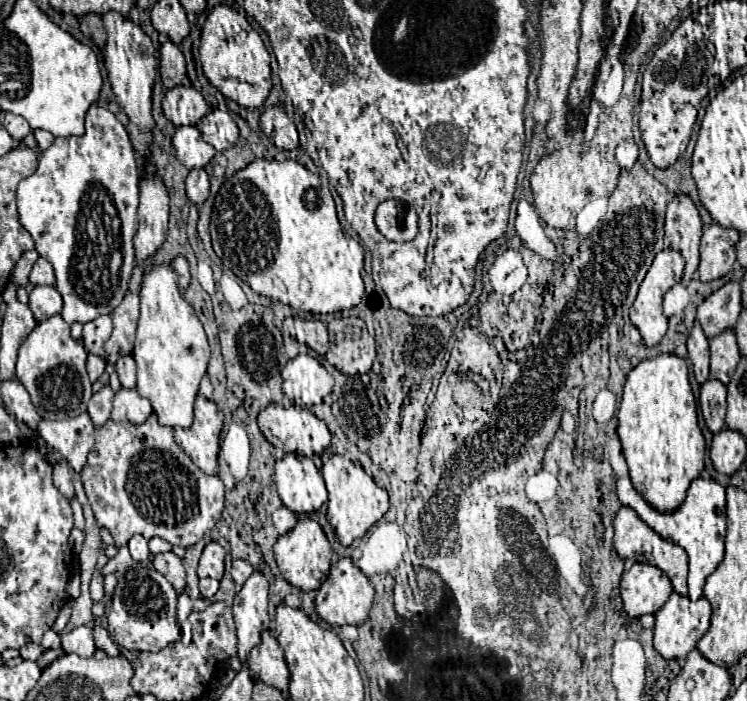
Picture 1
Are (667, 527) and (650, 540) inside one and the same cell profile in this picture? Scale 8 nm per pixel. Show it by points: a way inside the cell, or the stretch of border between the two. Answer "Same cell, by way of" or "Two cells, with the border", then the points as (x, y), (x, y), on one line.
Two cells, with the border (638, 515), (658, 535), (661, 535), (664, 539), (674, 541), (674, 543), (683, 547), (684, 550)

